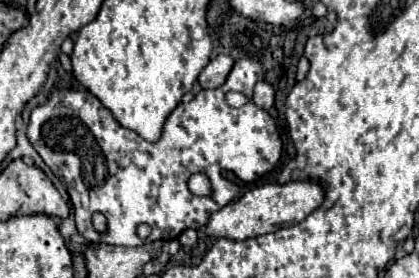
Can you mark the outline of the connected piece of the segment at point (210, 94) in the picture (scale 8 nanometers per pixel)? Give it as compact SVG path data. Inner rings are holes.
M239 59L229 79L217 87L217 89L201 89L189 103L179 103L165 119L163 133L159 141L145 141L141 135L137 135L131 129L125 129L117 123L113 113L91 93L91 91L61 91L53 93L51 99L45 105L39 105L31 111L31 121L27 127L27 137L35 151L43 157L43 161L51 167L51 171L61 179L61 183L71 187L71 203L75 211L75 225L77 231L91 243L109 243L109 245L127 245L127 247L139 247L145 241L151 243L155 239L177 239L185 229L201 229L209 215L225 207L235 195L235 185L225 177L225 171L232 171L241 181L253 183L258 181L265 173L269 173L281 157L281 137L277 133L273 117L259 109L251 97L255 83L263 79L263 69L259 63L251 59ZM227 91L239 91L249 101L233 109L225 101ZM193 173L205 173L211 181L211 195L209 197L197 197L189 191L187 179ZM93 213L103 213L107 219L107 231L97 233L93 229L91 217ZM147 223L153 229L153 235L147 239L139 239L137 225Z

